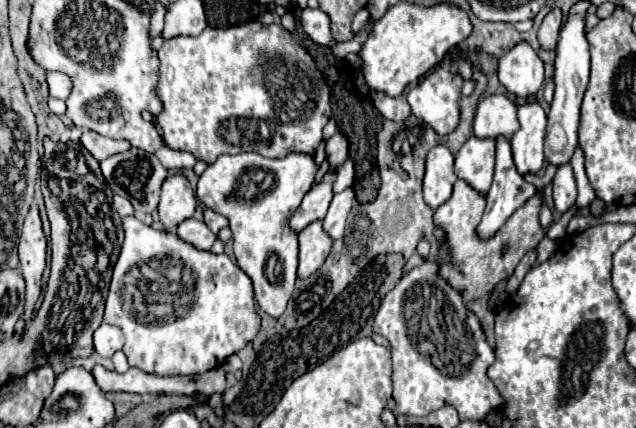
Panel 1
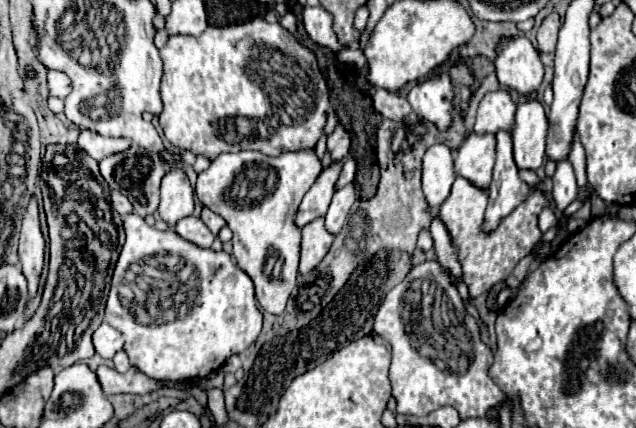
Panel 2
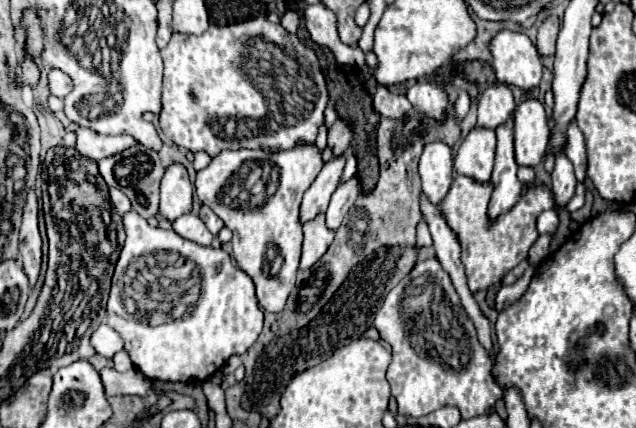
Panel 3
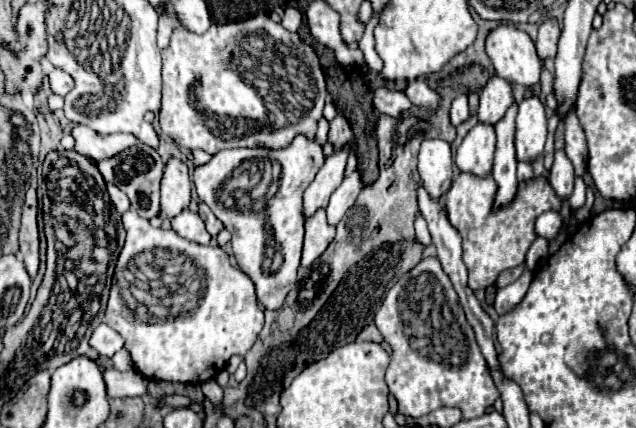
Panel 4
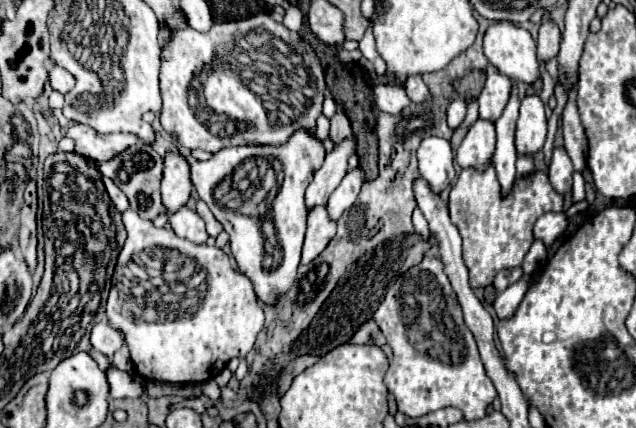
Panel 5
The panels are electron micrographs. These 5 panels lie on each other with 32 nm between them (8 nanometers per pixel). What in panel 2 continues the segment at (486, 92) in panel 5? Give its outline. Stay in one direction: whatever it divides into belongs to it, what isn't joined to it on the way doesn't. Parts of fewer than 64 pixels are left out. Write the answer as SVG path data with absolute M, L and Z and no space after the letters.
M508 90L488 92L478 106L474 132L480 132L480 134L484 134L484 132L496 134L498 130L510 130L512 132L514 112L516 112L516 104L510 98Z

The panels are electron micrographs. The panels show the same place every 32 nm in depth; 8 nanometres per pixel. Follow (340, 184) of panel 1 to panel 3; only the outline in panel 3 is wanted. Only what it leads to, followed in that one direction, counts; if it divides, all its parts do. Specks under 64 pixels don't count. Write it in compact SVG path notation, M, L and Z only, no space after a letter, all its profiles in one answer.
M351 148L345 152L346 164L342 173L341 183L349 180L357 172L357 160Z

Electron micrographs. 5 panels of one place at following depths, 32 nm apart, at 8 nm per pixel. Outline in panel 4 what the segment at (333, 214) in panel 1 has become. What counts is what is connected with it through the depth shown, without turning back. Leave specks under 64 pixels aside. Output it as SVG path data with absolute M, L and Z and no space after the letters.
M354 170L350 176L346 176L342 180L342 184L330 196L330 204L326 208L330 224L336 226L342 220L342 216L346 214L346 210L352 208L352 204L356 202L356 196L358 196L360 188L362 188L362 176L360 176L358 170Z

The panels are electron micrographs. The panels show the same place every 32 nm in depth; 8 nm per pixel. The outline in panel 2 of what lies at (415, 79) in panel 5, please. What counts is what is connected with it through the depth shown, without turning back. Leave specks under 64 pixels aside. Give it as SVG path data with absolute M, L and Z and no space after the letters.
M440 72L434 78L416 82L408 92L408 102L412 104L414 112L430 122L434 122L440 130L448 128L454 104L452 104L452 82L448 72Z

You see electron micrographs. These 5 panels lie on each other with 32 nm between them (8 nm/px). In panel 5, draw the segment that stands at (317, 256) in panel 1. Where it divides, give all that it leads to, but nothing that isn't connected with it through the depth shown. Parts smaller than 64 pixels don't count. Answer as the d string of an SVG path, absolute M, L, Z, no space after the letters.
M314 206L308 212L308 230L302 248L302 264L312 262L336 234L336 222L330 220L326 206Z

